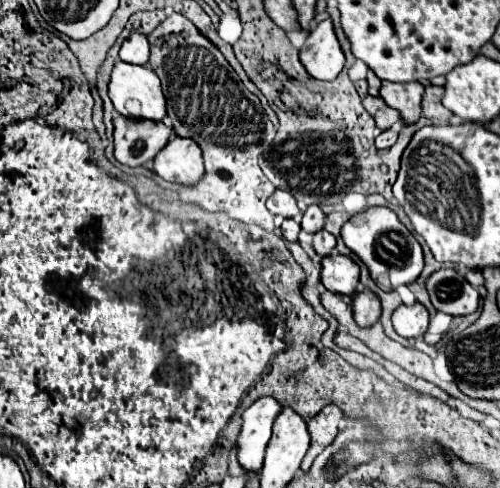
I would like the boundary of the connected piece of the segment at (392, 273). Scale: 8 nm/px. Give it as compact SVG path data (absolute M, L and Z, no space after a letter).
M371 207L353 215L341 229L343 243L367 265L373 281L383 289L391 291L399 285L413 283L423 269L423 251L415 237L405 229L397 215L389 207Z

